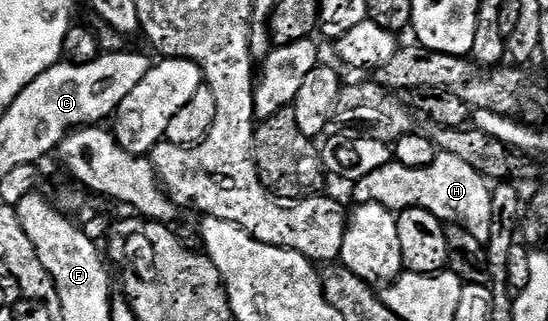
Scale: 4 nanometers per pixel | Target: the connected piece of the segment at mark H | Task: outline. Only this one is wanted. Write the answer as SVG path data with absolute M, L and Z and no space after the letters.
M441 152L431 166L422 168L408 168L388 162L359 178L352 188L357 204L378 204L394 214L400 214L408 208L422 208L435 214L435 218L445 224L458 224L471 230L479 242L487 244L491 238L493 189L490 181L455 154Z

